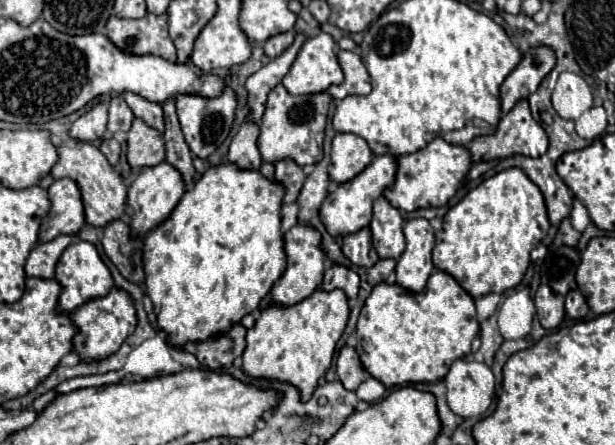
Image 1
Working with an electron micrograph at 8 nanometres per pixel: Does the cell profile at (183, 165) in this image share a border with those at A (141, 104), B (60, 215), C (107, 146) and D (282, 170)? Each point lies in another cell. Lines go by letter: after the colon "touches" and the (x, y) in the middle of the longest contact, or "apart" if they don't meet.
A: touches (163, 119)
B: apart
C: apart
D: apart

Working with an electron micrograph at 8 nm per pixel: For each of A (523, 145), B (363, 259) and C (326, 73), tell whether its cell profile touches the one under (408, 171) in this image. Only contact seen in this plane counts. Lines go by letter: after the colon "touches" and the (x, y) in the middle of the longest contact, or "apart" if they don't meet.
A: touches (470, 155)
B: apart
C: apart

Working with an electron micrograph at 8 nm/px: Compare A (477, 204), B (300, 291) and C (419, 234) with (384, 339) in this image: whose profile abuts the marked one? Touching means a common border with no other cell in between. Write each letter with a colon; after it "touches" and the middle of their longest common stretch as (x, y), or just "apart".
A: touches (457, 282)
B: apart
C: touches (420, 290)

